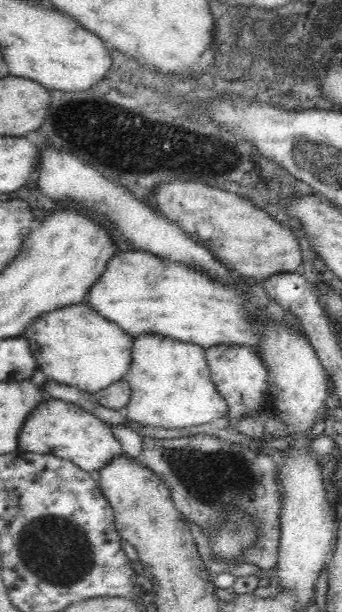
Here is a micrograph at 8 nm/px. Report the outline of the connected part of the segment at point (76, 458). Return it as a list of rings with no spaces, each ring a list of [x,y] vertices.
[[[44,398],[26,416],[24,424],[17,433],[16,448],[22,452],[56,455],[86,472],[94,473],[98,468],[102,468],[102,464],[110,462],[114,456],[125,454],[120,442],[112,436],[110,430],[111,425],[78,405]]]

